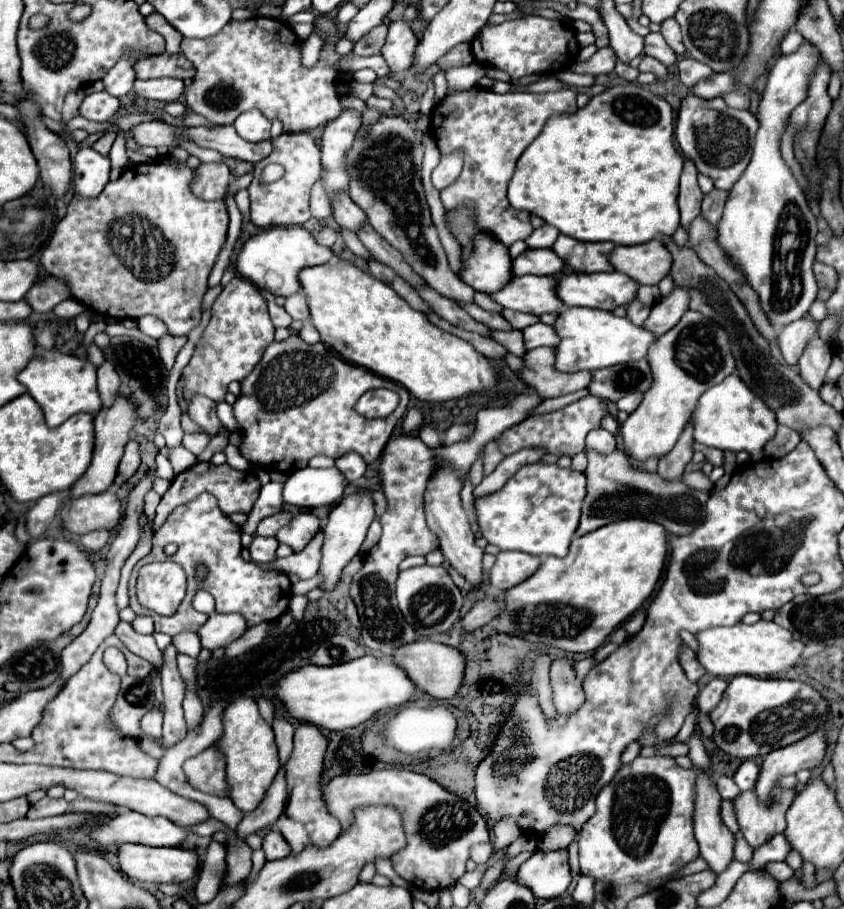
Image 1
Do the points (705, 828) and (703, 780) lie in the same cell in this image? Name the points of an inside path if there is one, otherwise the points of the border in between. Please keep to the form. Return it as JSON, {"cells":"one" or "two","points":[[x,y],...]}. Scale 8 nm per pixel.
{"cells":"one","points":[[711,807]]}

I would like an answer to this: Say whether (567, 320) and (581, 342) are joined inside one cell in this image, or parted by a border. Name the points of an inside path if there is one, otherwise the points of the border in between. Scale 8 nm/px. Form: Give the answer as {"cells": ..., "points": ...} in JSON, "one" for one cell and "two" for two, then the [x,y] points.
{"cells":"one","points":[[578,331]]}

